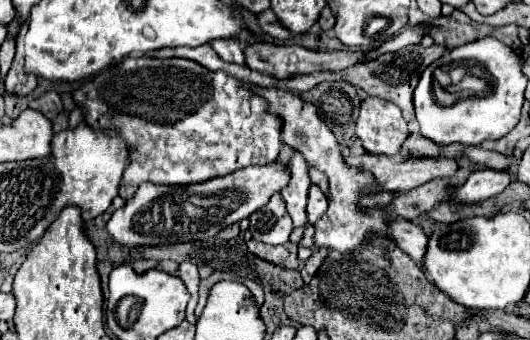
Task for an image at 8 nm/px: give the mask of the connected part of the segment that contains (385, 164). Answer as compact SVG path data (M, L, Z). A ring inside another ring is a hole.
M366 152L362 156L348 156L346 164L372 172L376 180L380 182L382 190L390 190L390 192L406 192L428 180L454 176L454 172L458 172L458 162L454 158L444 158L444 156L442 158L414 158L414 156L400 156L400 154L398 156L374 156Z

